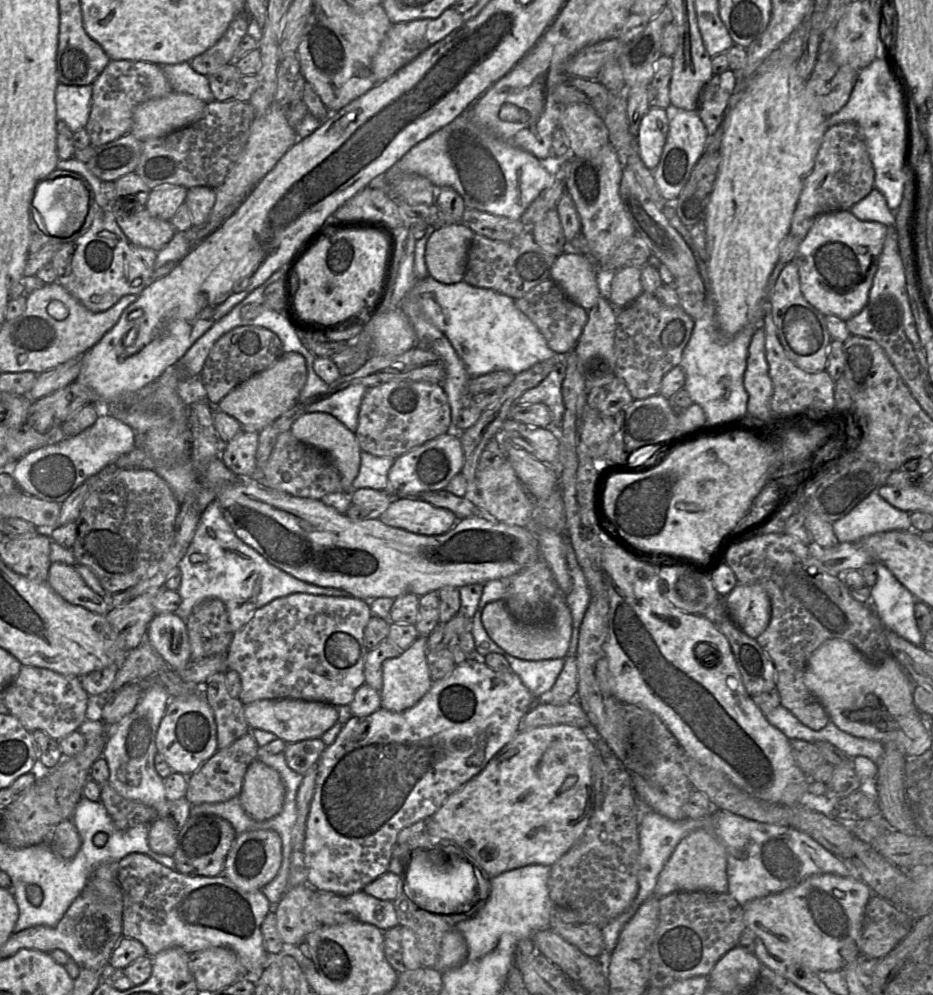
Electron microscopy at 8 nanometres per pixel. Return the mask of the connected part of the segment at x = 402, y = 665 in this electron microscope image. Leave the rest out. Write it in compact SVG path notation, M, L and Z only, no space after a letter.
M419 637L399 657L386 659L382 665L383 687L380 691L381 708L401 712L417 704L431 689L433 680L427 661L427 639Z

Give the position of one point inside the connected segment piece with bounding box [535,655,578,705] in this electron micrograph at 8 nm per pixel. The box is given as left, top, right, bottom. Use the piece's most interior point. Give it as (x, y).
(565, 689)

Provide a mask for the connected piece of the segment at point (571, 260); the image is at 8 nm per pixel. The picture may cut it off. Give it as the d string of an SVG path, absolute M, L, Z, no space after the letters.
M573 251L557 257L551 269L551 279L571 301L587 311L602 295L594 265L586 256Z

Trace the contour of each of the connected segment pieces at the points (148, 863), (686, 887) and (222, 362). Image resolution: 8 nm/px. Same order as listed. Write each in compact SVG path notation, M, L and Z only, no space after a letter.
M131 853L122 858L117 863L116 875L123 894L122 934L141 942L149 957L172 947L182 948L188 954L225 947L238 956L247 971L245 979L253 979L256 975L260 977L260 972L269 961L263 944L261 924L273 906L262 891L244 891L223 874L215 877L181 874L141 853Z
M699 828L682 839L664 866L656 884L656 896L663 898L678 892L728 893L726 849L711 828Z
M240 326L221 336L212 347L204 367L199 375L207 394L208 401L217 406L218 403L236 386L270 366L284 355L283 345L279 337L267 328L260 326Z

